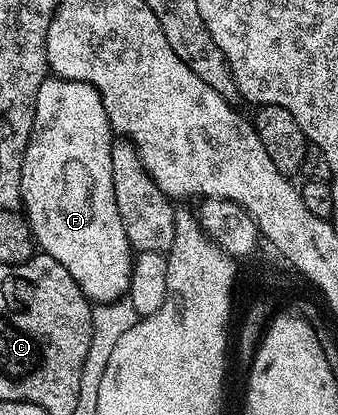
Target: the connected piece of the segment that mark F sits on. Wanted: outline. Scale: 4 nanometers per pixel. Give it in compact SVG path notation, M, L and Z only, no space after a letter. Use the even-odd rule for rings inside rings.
M45 78L38 90L32 133L20 171L20 203L39 251L62 262L82 294L96 304L110 304L125 295L132 278L134 249L128 240L118 202L114 198L112 145L114 129L106 114L100 91L81 80Z

